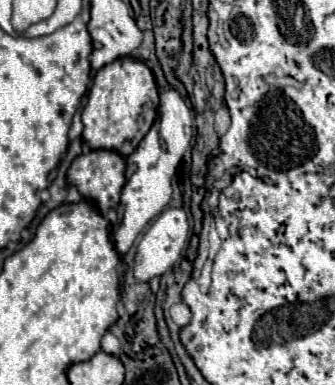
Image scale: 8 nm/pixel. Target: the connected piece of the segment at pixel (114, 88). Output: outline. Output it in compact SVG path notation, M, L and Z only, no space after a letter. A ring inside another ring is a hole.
M132 57L116 59L114 63L104 65L104 69L100 69L92 81L88 103L82 109L82 141L90 149L116 151L122 157L132 155L152 127L158 103L160 97L152 71L142 61L134 61Z

